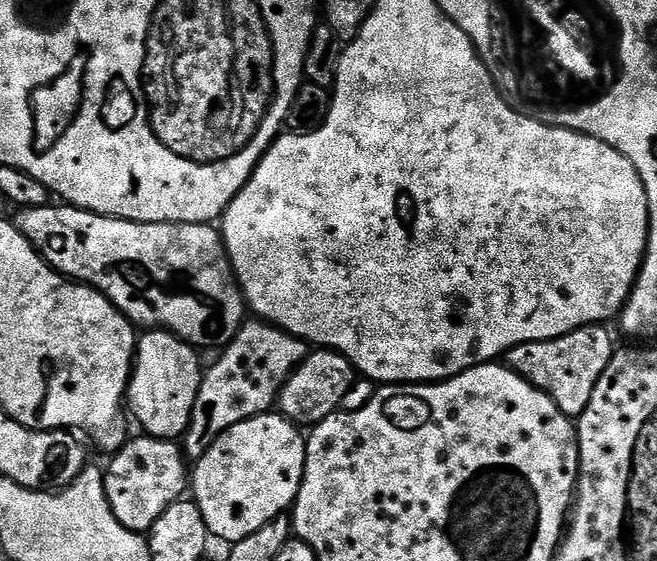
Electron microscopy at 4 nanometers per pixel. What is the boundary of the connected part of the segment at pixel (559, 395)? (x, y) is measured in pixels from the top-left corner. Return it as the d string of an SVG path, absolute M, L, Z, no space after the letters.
M589 324L587 328L579 328L553 340L519 344L506 353L507 367L546 393L562 414L578 418L586 406L590 406L590 398L594 395L594 386L598 386L598 378L602 378L602 370L610 366L614 343L606 329L598 324Z

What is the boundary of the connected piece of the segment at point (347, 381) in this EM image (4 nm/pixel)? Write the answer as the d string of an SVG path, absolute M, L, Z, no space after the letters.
M330 348L309 351L308 357L292 371L284 389L280 391L279 415L297 426L318 425L340 408L342 398L346 398L346 390L350 390L357 379L356 369L341 352L333 352Z

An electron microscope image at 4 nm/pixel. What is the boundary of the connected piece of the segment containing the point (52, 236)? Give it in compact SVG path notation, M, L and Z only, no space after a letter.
M71 206L52 207L19 209L14 223L55 272L98 289L133 325L144 330L170 332L197 350L225 349L236 337L246 320L246 305L219 227L212 224L139 224Z

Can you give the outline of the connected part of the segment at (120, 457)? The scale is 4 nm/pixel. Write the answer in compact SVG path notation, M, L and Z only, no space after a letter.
M137 435L137 440L129 439L124 447L115 453L104 472L106 498L114 510L114 518L126 526L126 530L147 534L152 531L154 522L166 514L166 510L176 500L181 499L190 488L190 468L186 463L183 447L174 440L156 440L153 436Z

